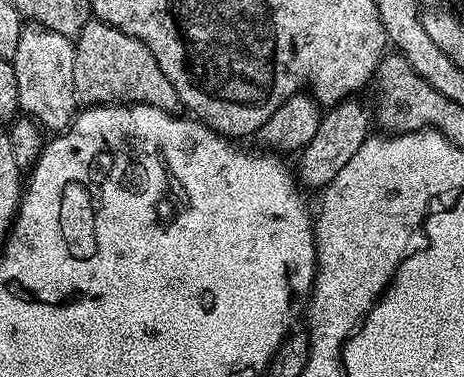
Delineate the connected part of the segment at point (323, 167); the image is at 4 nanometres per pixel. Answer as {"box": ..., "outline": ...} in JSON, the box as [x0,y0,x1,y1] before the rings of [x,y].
{"box":[296,97,371,189],"outline":[[[354,97],[343,99],[342,102],[333,104],[323,114],[320,125],[316,129],[316,137],[312,137],[309,145],[303,147],[297,156],[299,159],[298,167],[296,163],[296,179],[303,188],[325,189],[332,181],[332,177],[336,177],[336,173],[340,173],[340,169],[344,169],[344,165],[352,161],[352,153],[359,151],[366,144],[367,139],[371,138],[371,108],[369,111],[364,104],[357,103],[358,101]]]}

